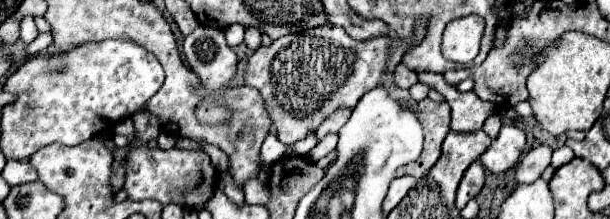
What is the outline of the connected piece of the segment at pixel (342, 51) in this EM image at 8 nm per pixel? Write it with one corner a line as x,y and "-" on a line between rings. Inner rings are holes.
420,19
420,21
416,21
410,39
398,39
398,37
386,35
386,37
376,37
372,41
354,41
352,37
348,37
344,33
344,29
330,27
330,25
308,29
302,33
292,33
292,35
276,39
270,47
264,47
264,45
258,47
248,57
246,71
244,71
244,85
250,85
260,91
260,95
264,99
264,107
268,109
268,115
272,117
272,123
276,127
276,135
286,145
292,145
292,143
304,139
310,131
316,131
316,127
338,107
354,109
364,93
372,91
380,85
388,87
393,99
408,101
410,109
418,113
418,102
411,98
408,90
401,89
394,84
393,73
394,67
402,61
402,57
424,39
426,27
428,27
428,19

